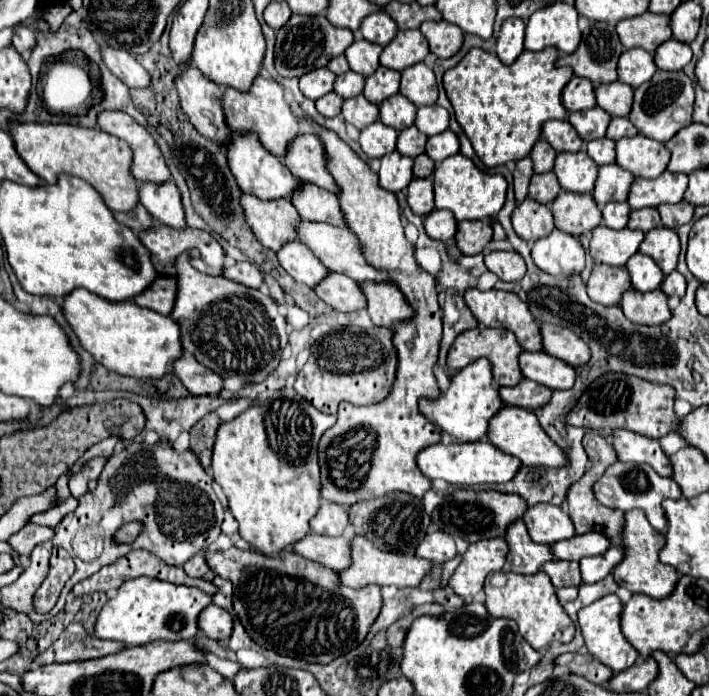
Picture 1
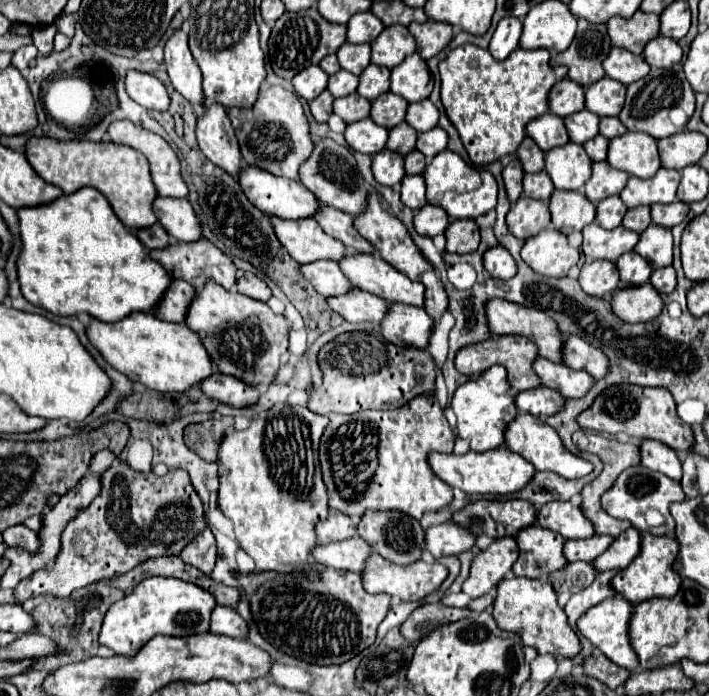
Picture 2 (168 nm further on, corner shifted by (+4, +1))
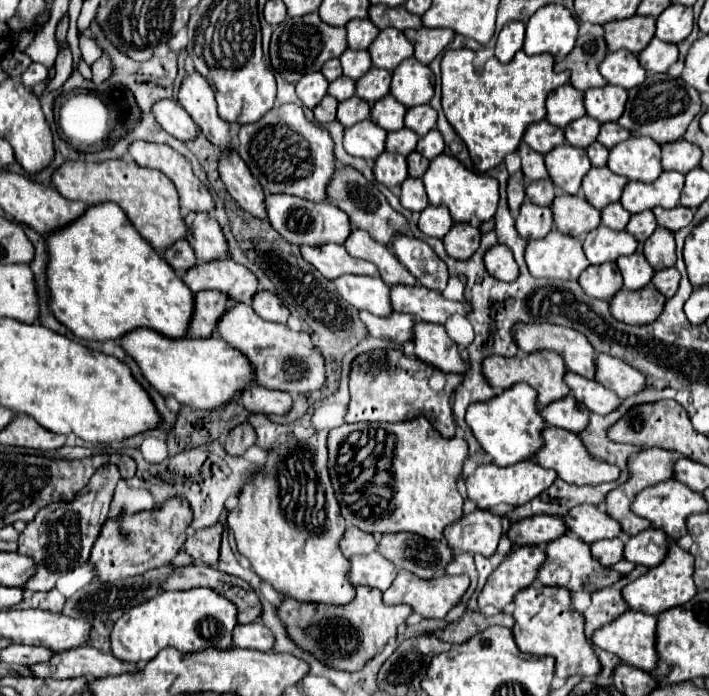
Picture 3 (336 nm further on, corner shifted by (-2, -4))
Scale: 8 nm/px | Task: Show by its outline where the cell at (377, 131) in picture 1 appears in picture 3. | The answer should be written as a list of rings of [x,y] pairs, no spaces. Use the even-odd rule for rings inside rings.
[[[362,120],[344,132],[344,148],[350,156],[374,160],[384,152],[386,130],[376,126],[372,120]]]

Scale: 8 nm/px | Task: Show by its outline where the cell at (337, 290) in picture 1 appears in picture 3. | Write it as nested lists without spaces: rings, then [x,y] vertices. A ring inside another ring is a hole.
[[[360,312],[360,320],[366,324],[370,336],[374,336],[374,338],[394,340],[398,344],[412,342],[412,338],[414,338],[414,332],[412,332],[412,328],[416,324],[414,316],[402,316],[402,314],[394,312],[388,318],[380,318],[370,312]]]

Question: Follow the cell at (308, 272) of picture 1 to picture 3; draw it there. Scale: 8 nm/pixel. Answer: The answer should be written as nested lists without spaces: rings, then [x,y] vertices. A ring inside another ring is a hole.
[[[342,276],[334,280],[340,296],[358,310],[372,312],[376,316],[390,316],[390,286],[380,276]]]

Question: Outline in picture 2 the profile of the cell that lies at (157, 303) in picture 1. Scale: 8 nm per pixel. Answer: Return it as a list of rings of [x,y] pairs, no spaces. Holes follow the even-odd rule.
[[[172,281],[170,287],[166,289],[162,301],[156,305],[156,309],[152,311],[158,319],[162,321],[174,321],[174,323],[182,323],[184,315],[186,315],[186,307],[192,301],[196,289],[184,281]]]

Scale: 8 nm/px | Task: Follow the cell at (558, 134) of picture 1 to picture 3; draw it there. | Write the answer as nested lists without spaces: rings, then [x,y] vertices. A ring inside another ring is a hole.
[[[542,120],[542,122],[536,122],[536,124],[530,124],[524,132],[524,138],[522,138],[532,150],[536,150],[538,154],[546,154],[550,152],[552,148],[564,144],[564,130],[562,128],[556,128],[552,126],[550,122]]]

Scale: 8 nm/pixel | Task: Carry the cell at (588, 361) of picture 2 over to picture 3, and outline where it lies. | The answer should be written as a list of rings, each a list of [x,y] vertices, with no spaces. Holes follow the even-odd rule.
[[[598,354],[596,382],[616,392],[622,400],[646,388],[646,376],[640,370],[632,368],[628,362],[620,358],[612,358],[606,354]]]

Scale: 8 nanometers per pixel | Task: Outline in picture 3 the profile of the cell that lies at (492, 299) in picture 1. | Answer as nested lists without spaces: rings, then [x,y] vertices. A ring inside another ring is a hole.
[[[516,324],[514,338],[522,354],[538,350],[558,352],[570,372],[594,380],[596,350],[582,332],[554,324]]]

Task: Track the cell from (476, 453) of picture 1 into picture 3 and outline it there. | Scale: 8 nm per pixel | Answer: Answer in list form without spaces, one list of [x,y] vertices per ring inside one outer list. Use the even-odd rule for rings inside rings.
[[[524,460],[522,464],[512,464],[510,468],[498,468],[496,464],[482,464],[464,484],[466,484],[466,496],[476,500],[482,510],[488,510],[502,502],[512,506],[522,506],[528,500],[542,494],[546,488],[550,488],[556,478],[558,476],[554,470],[546,470],[540,464]]]

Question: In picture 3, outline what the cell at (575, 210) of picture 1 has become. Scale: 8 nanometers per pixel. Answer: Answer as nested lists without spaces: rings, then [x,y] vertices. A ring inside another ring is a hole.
[[[582,194],[556,196],[552,202],[552,214],[554,226],[562,234],[574,238],[582,238],[584,234],[600,226],[600,212],[592,204],[588,204],[588,200]]]

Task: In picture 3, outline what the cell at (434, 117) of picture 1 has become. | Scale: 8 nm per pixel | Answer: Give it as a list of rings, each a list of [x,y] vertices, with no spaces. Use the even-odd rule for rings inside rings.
[[[430,104],[424,106],[414,106],[408,108],[406,118],[404,118],[404,126],[414,130],[418,136],[424,136],[426,132],[430,132],[436,126],[436,110]]]

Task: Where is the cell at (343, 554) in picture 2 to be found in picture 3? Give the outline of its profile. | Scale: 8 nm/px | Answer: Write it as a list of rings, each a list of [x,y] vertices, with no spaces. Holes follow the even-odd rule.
[[[380,552],[366,556],[354,556],[350,560],[350,580],[354,586],[370,586],[378,590],[388,590],[396,578],[396,568]]]

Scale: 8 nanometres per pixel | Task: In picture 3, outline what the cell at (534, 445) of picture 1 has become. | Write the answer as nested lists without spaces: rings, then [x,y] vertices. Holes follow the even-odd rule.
[[[548,426],[546,432],[544,432],[544,438],[546,438],[546,448],[542,448],[542,452],[538,452],[536,460],[538,460],[540,466],[556,470],[558,478],[562,478],[564,482],[584,486],[584,484],[604,484],[604,482],[612,482],[612,480],[620,478],[620,468],[592,456],[586,450],[586,446],[582,444],[582,438],[578,434]]]

